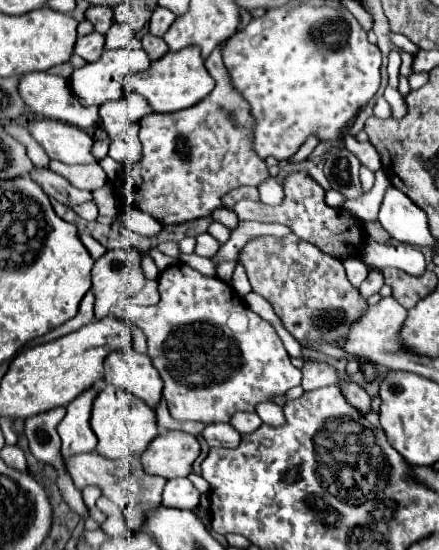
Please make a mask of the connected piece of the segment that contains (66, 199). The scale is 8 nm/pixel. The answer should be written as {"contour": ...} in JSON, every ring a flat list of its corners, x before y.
{"contour":[[33,167,31,169,31,179,35,183,39,183,47,195,51,195,53,199,57,199,59,203,63,203,67,207,75,207,79,203,85,203,85,201,93,199,89,191,75,189,65,177,53,173,47,167]]}

